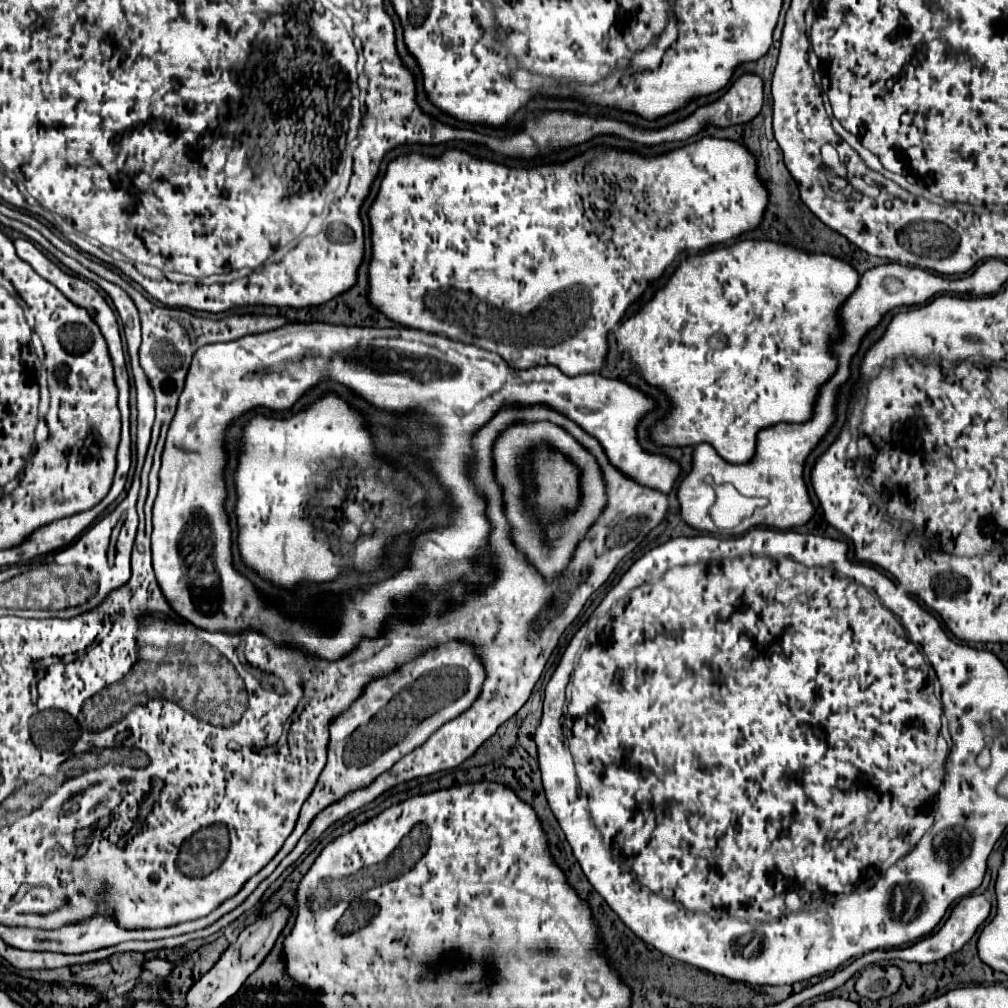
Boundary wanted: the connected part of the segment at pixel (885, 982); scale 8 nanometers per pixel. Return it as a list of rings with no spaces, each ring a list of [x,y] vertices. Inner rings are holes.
[[[871,965],[861,971],[861,975],[855,983],[855,989],[859,995],[863,995],[867,999],[881,999],[881,997],[889,997],[889,995],[897,993],[899,987],[903,985],[903,981],[905,981],[903,971],[899,967]]]

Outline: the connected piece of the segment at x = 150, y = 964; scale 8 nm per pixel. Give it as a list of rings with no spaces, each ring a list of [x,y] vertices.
[[[153,959],[153,961],[145,961],[145,969],[153,971],[159,977],[167,977],[171,973],[171,969],[173,969],[173,963],[163,961],[163,959]]]

